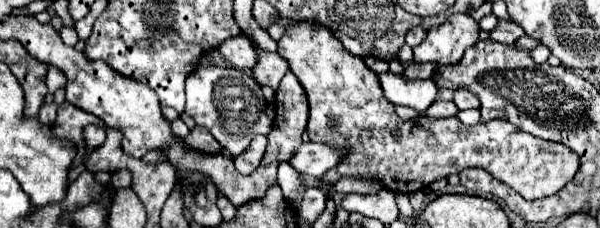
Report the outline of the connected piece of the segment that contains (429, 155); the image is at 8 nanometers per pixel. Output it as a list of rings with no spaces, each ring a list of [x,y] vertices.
[[[298,22],[294,26],[288,26],[286,34],[278,40],[278,54],[288,62],[290,70],[306,90],[310,106],[306,132],[310,136],[310,142],[334,146],[334,150],[346,150],[346,160],[342,158],[342,162],[334,166],[334,170],[328,170],[320,178],[322,184],[334,184],[344,176],[352,176],[362,180],[376,180],[390,192],[412,194],[430,186],[434,180],[448,178],[450,174],[458,174],[464,168],[484,168],[496,180],[514,188],[522,198],[538,200],[554,196],[558,190],[562,190],[580,168],[578,154],[564,144],[540,140],[504,120],[492,120],[488,124],[480,122],[476,126],[464,126],[458,118],[434,120],[418,116],[414,120],[400,120],[394,112],[394,104],[390,104],[382,94],[378,74],[372,72],[362,58],[352,56],[338,42],[338,38],[318,22]]]

